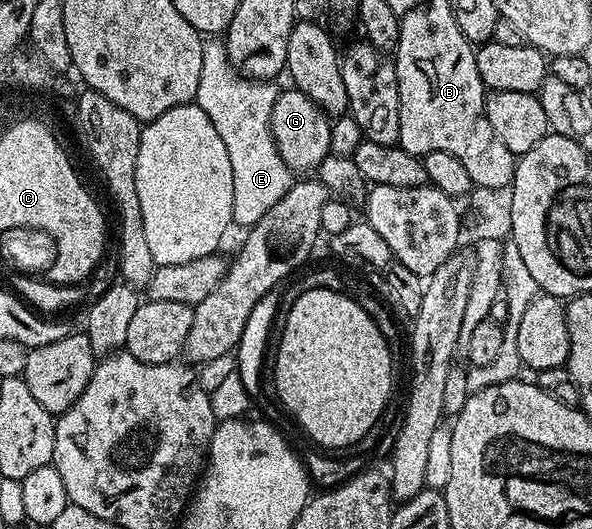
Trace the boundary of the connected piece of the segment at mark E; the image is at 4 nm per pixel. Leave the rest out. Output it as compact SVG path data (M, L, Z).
M210 40L202 47L202 67L200 68L200 84L196 88L196 104L204 112L208 112L208 120L212 120L212 128L216 128L220 140L224 140L224 149L228 152L228 161L232 163L232 216L234 217L233 225L249 228L255 226L256 223L264 216L264 212L268 212L268 208L273 208L276 204L280 204L280 200L284 200L284 196L290 191L292 185L292 172L288 168L288 164L284 164L284 160L280 156L280 152L276 148L276 140L272 136L272 128L270 121L272 120L272 104L276 104L280 93L279 87L274 87L275 83L270 80L259 80L256 78L244 78L236 73L235 67L232 65L225 45L218 40Z

